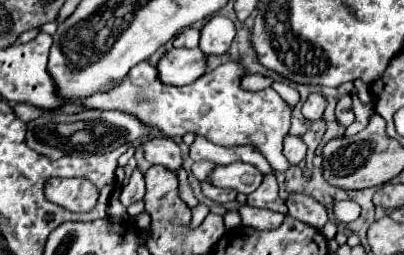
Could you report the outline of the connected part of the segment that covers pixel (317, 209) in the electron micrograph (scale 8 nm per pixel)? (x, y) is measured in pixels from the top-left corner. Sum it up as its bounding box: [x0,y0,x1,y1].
[287,193,329,229]

